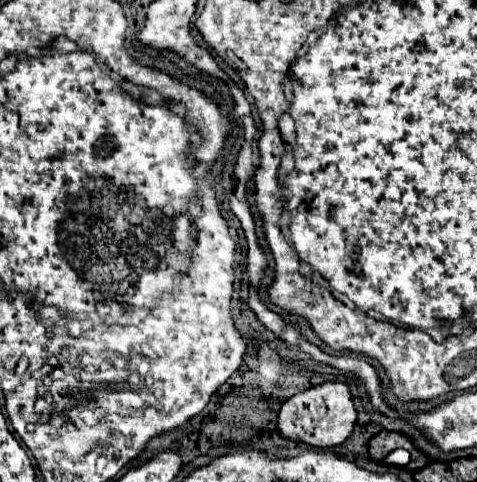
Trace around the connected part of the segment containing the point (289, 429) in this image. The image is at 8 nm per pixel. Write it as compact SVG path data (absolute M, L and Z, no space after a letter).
M323 383L319 387L311 387L303 393L287 399L277 417L277 433L295 443L307 443L311 447L335 447L341 445L353 431L357 421L357 413L351 401L349 387L345 383Z

